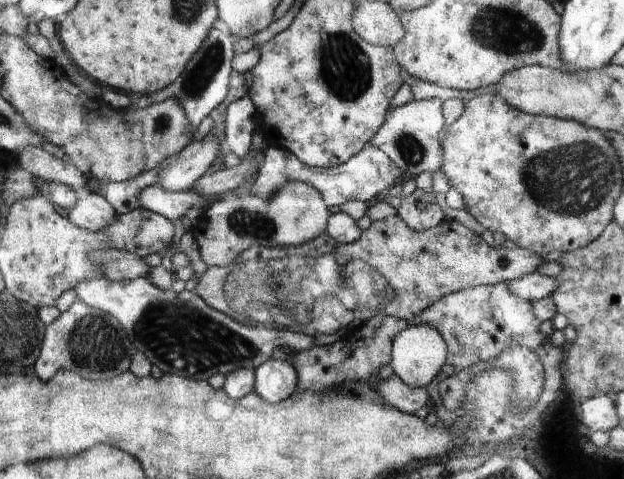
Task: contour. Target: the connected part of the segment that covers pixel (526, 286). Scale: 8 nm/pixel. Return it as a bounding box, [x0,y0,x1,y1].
[508,271,559,302]

